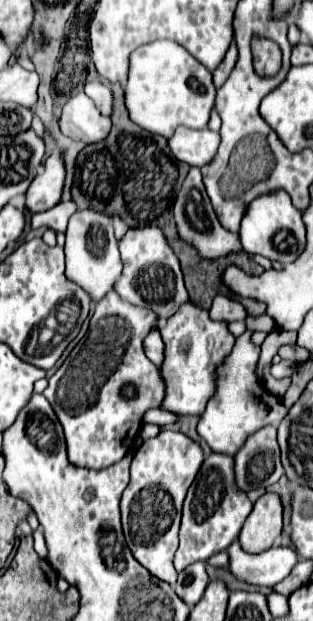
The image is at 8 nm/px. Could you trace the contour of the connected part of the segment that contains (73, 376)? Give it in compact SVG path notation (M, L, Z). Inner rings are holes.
M117 292L107 294L103 302L95 306L95 312L89 322L89 332L83 340L83 344L61 364L61 368L49 378L49 386L45 388L43 396L53 406L67 442L67 458L73 466L81 468L107 468L115 462L119 462L131 448L133 440L139 436L141 430L141 416L149 408L157 408L163 400L163 380L159 378L157 366L143 354L143 338L147 336L147 330L157 324L155 314L151 310L141 306L131 306L125 300L119 300ZM133 382L137 386L137 398L131 402L123 400L121 386Z

